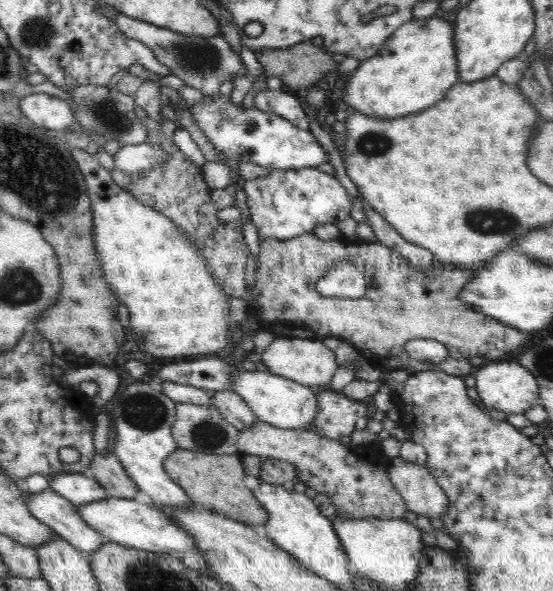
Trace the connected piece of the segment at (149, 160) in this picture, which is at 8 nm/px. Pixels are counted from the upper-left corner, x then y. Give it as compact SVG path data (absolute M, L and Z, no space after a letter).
M149 142L121 146L113 155L115 167L126 173L139 173L143 169L163 165L169 157L167 150L163 150L159 146L151 146Z

